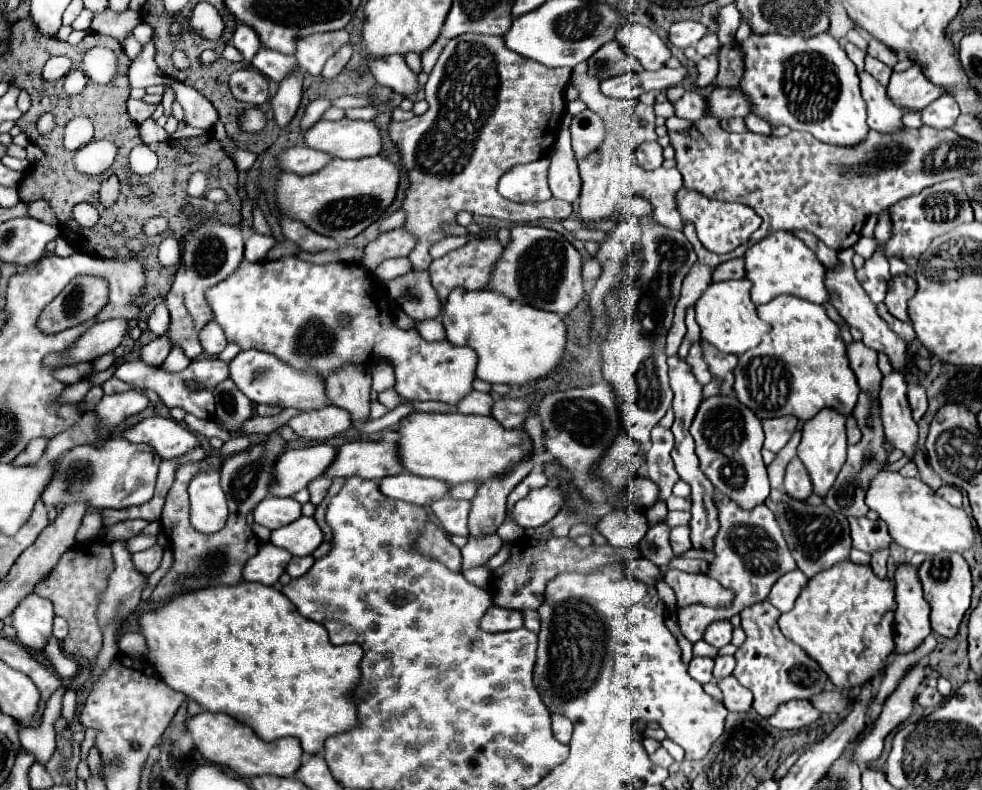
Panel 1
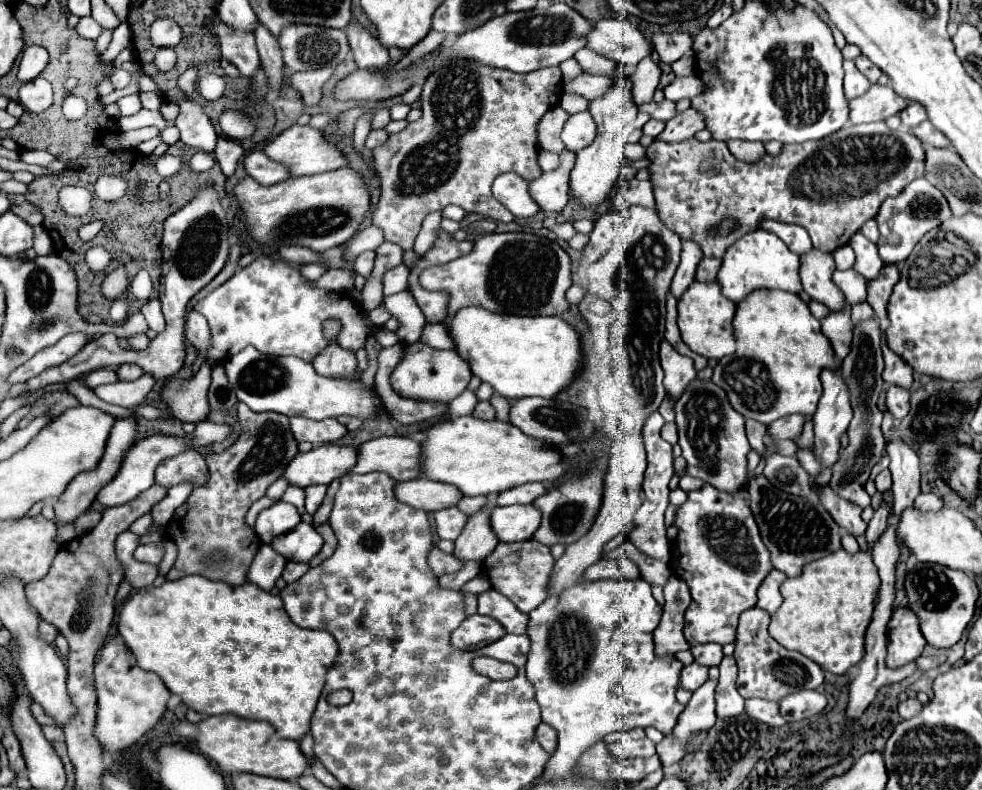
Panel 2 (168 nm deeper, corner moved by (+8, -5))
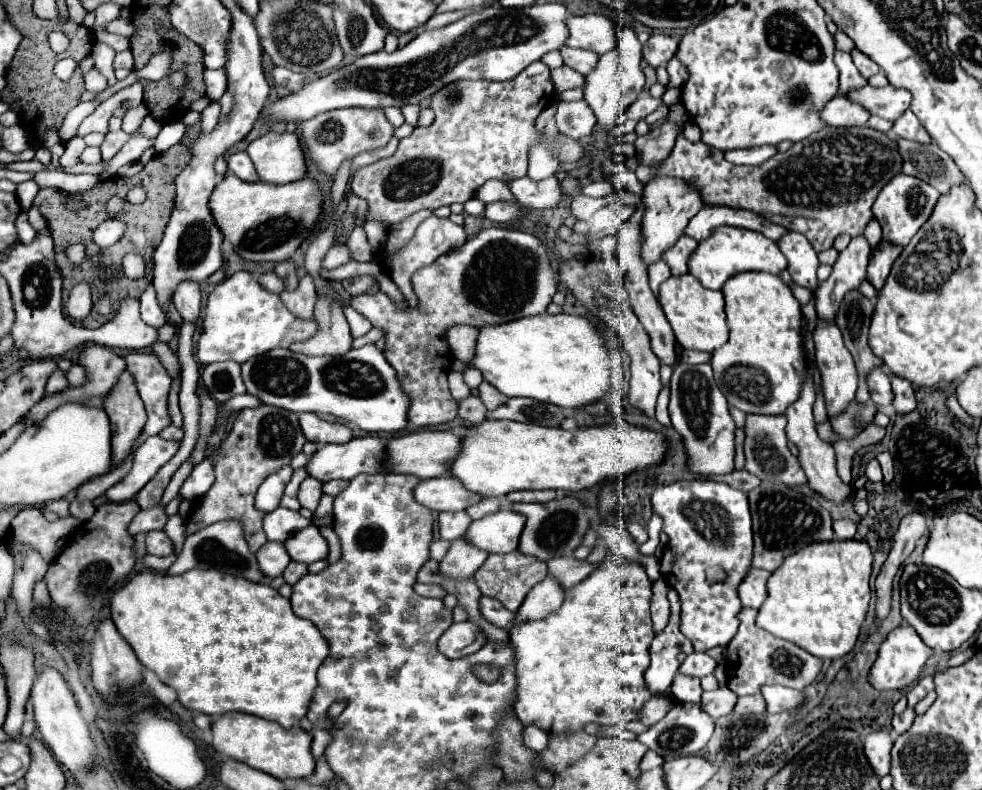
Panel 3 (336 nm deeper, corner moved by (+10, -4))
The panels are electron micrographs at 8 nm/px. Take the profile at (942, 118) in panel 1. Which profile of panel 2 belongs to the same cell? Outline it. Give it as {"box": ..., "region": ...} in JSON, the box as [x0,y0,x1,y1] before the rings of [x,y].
{"box":[898,103,926,129],"region":[[[910,103],[904,107],[904,111],[898,113],[898,117],[906,129],[912,129],[926,119],[926,109],[920,103]]]}

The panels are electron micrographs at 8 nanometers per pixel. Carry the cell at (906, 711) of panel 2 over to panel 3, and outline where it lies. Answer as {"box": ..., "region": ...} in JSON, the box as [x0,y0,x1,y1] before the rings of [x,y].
{"box":[892,708,916,734],"region":[[[906,708],[902,714],[896,714],[896,716],[892,718],[892,728],[894,728],[894,732],[896,732],[896,734],[906,732],[906,730],[910,728],[910,724],[914,722],[914,718],[916,718],[916,712],[914,712],[912,708]]]}

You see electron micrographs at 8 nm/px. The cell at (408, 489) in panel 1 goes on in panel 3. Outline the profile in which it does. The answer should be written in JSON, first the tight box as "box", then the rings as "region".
{"box":[414,476,480,512],"region":[[[438,476],[430,480],[420,480],[414,488],[414,500],[434,512],[458,512],[476,504],[480,496],[468,492],[462,482],[454,476]]]}

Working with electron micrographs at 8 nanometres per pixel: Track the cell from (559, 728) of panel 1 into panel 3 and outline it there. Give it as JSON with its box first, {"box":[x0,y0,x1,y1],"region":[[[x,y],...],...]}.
{"box":[524,726,548,752],"region":[[[524,726],[524,740],[526,740],[526,746],[528,748],[534,748],[536,752],[542,752],[542,750],[546,750],[548,748],[548,734],[546,732],[542,732],[540,728],[536,728],[536,726]]]}

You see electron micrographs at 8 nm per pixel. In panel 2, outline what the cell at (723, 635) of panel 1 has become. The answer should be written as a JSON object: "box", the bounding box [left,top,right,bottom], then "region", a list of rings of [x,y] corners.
{"box":[692,643,722,667],"region":[[[706,643],[706,645],[694,645],[692,649],[692,655],[694,655],[694,661],[700,663],[700,665],[706,665],[706,667],[716,667],[720,665],[722,661],[722,647],[718,643]]]}

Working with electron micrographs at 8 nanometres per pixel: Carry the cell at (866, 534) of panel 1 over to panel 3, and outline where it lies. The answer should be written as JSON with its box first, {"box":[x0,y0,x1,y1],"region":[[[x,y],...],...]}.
{"box":[786,364,852,504],"region":[[[812,364],[808,370],[808,380],[806,380],[806,388],[802,390],[802,396],[786,410],[786,418],[788,418],[788,426],[786,426],[786,436],[788,440],[792,440],[798,446],[798,462],[802,466],[802,470],[806,472],[808,484],[814,492],[818,492],[822,498],[838,504],[838,502],[846,502],[852,498],[852,486],[844,484],[838,474],[836,474],[836,456],[834,456],[834,448],[832,444],[824,442],[818,438],[816,434],[816,424],[812,418],[812,404],[814,404],[814,388],[812,388]]]}

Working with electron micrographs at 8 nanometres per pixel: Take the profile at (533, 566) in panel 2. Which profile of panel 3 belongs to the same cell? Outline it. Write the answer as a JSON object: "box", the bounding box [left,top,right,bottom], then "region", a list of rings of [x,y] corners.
{"box":[474,550,546,612],"region":[[[514,550],[510,554],[490,554],[486,558],[486,562],[476,570],[474,578],[476,578],[476,584],[480,588],[480,592],[484,596],[492,596],[496,600],[500,600],[508,610],[516,612],[526,594],[546,576],[546,562],[534,558],[534,556],[528,556],[528,554],[522,554],[520,550]]]}

